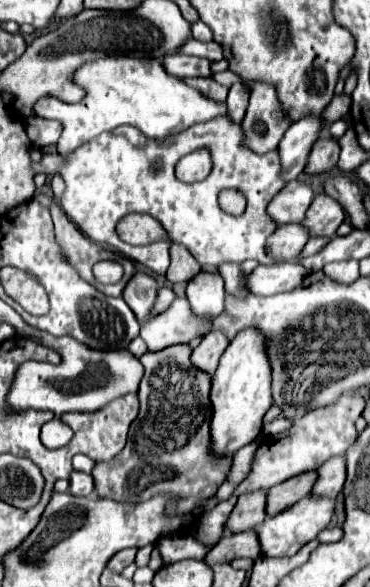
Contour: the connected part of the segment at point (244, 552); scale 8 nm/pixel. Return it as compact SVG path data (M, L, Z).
M249 530L249 532L231 534L231 536L221 536L221 540L207 552L207 556L203 558L203 562L207 566L221 564L221 562L227 562L229 564L235 558L257 560L259 554L261 554L259 540L257 540L255 532Z

